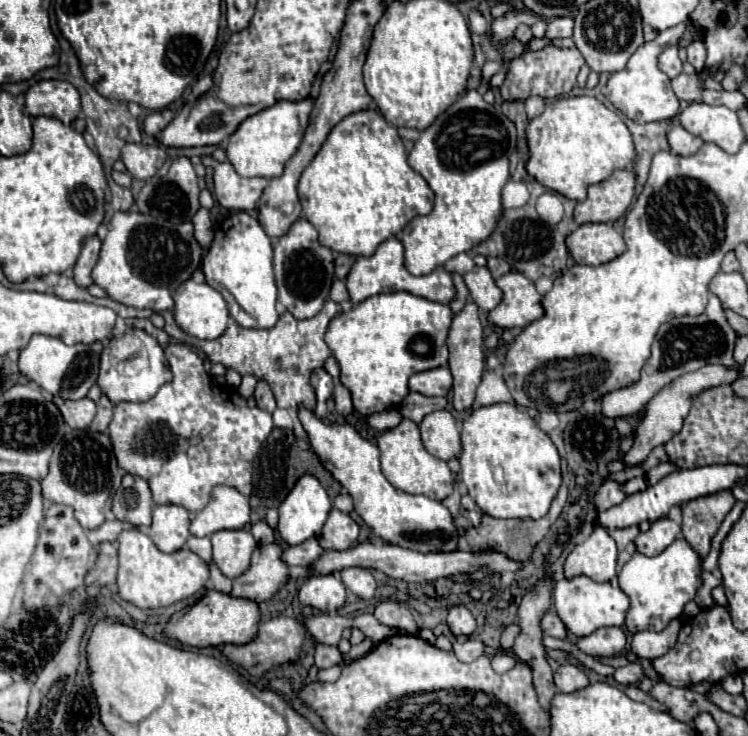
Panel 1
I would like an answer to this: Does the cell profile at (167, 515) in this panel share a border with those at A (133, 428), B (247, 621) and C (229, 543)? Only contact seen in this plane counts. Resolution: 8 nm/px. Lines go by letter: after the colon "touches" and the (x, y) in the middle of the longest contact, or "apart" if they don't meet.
A: touches (176, 505)
B: apart
C: apart

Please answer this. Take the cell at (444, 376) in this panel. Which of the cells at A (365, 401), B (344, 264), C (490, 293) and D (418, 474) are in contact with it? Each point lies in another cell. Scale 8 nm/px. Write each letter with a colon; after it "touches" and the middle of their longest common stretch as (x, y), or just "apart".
A: touches (422, 371)
B: apart
C: apart
D: apart

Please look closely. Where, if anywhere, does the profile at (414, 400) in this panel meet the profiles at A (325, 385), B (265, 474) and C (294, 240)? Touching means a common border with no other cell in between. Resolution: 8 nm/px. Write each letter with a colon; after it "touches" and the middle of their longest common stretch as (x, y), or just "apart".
A: apart
B: apart
C: apart

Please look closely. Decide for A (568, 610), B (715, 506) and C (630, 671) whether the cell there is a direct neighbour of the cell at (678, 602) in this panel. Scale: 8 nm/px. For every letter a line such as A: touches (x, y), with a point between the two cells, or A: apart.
A: touches (628, 599)
B: touches (692, 547)
C: apart

